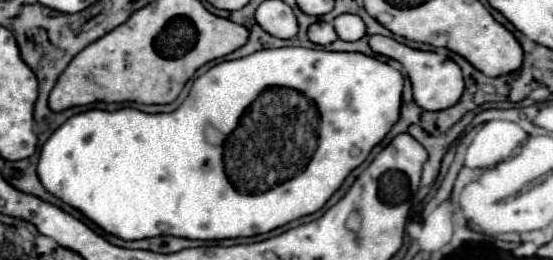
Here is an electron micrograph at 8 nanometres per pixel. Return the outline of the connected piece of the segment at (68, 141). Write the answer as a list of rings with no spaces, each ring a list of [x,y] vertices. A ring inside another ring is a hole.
[[[305,47],[261,49],[253,55],[243,57],[243,59],[217,63],[205,75],[197,77],[189,95],[187,95],[187,99],[173,113],[151,115],[151,113],[143,113],[143,111],[137,111],[137,109],[123,107],[123,109],[117,109],[117,111],[91,109],[91,111],[73,115],[57,131],[53,131],[53,135],[45,141],[45,145],[41,149],[41,155],[39,155],[37,175],[39,175],[43,187],[49,193],[59,197],[67,205],[79,209],[85,217],[89,217],[93,223],[97,223],[107,233],[117,235],[125,241],[157,237],[157,235],[175,235],[175,237],[209,241],[209,239],[233,239],[233,237],[251,237],[251,235],[259,235],[259,233],[269,233],[277,227],[287,225],[289,221],[295,221],[299,217],[305,217],[305,215],[311,215],[311,213],[319,211],[329,201],[329,197],[343,185],[347,175],[367,159],[371,149],[375,145],[379,145],[383,141],[383,137],[391,131],[391,127],[397,123],[399,109],[401,109],[401,93],[403,93],[403,75],[395,67],[391,67],[389,63],[379,61],[375,57],[369,57],[369,55],[363,55],[363,53],[331,53],[331,51],[325,51],[325,49]],[[253,99],[257,99],[257,191],[241,191],[239,193],[231,185],[233,179],[229,179],[229,175],[225,175],[225,171],[223,171],[223,165],[225,165],[225,143],[223,141],[225,141],[225,135],[229,135],[229,133],[233,135],[233,127],[237,127],[241,113],[249,111],[249,103],[253,103]],[[273,179],[281,179],[279,185],[273,185]]]

